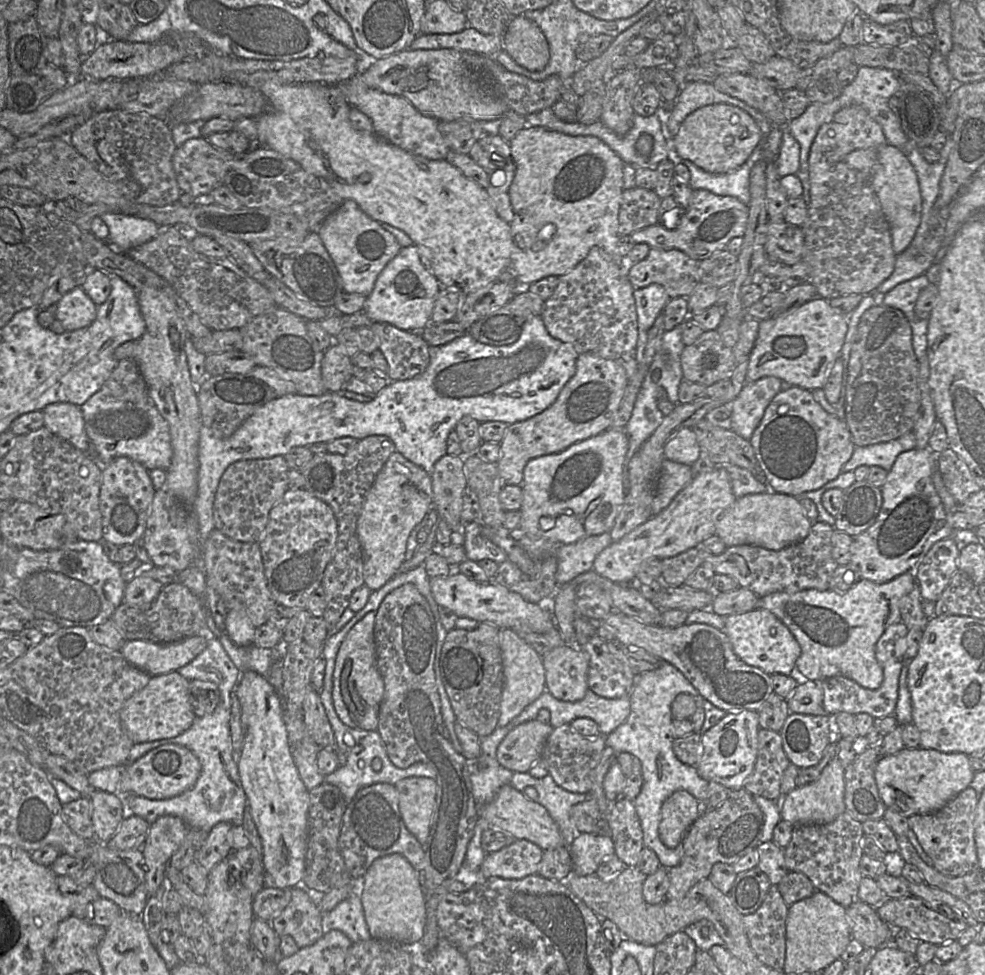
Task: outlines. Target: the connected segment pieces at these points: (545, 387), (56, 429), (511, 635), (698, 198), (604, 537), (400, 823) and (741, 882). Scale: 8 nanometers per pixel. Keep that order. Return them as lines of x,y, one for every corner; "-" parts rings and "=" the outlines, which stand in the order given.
538,315
528,318
526,320
526,322
523,324
522,331
518,340
511,345
493,346
493,345
483,344
477,341
475,338
473,338
469,333
466,333
445,345
442,345
440,347
431,347
430,363
422,374
408,380
389,382
389,384
381,392
376,394
374,399
370,402
364,403
364,402
355,401
342,396
340,393
331,393
331,392
326,392
321,396
304,396
300,394
288,394
280,398
273,399
267,402
266,404
264,404
263,406
261,406
259,409
255,411
254,414
252,414
249,418
247,418
239,426
239,428
228,438
221,439
215,437
212,431
203,425
200,429
199,446
198,446
198,450
201,455
201,459
198,460
199,461
198,491
191,507
198,522
199,546
201,548
201,562
202,562
202,544
205,543
210,532
215,528
214,500
216,496
216,491
224,471
232,463
240,460
266,459
279,455
285,456
295,447
299,447
299,446
309,447
315,443
321,443
321,442
329,443
335,439
342,437
353,437
358,440
362,440
367,436
385,435
389,437
395,444
396,447
395,452
402,454
407,460
421,467
429,475
431,475
434,471
436,462
447,454
447,438
450,432
455,429
457,423
463,417
466,416
471,417
473,419
476,419
480,423
488,422
488,421
500,421
510,425
515,422
520,422
523,420
527,420
533,416
536,416
537,414
549,408
554,403
562,388
575,374
576,362
578,356
579,356
578,352
574,349
574,347
571,344
564,343
552,337
549,334
542,319
542,316
=
57,402
47,405
42,412
44,426
47,429
67,440
79,450
92,455
79,406
67,402
=
513,629
500,630
500,649
504,685
498,727
503,727
534,702
546,690
546,686
542,656
522,640
=
705,189
693,190
688,207
680,219
675,229
667,229
656,223
642,230
630,234
634,243
646,243
650,248
663,250
677,249
681,250
694,260
701,261
709,258
713,253
726,249
727,243
734,237
743,237
746,232
749,216
748,205
743,204
733,196
721,196
=
609,532
582,538
559,546
557,554
557,585
570,583
578,575
593,569
596,557
612,543
=
378,783
360,789
347,805
339,837
339,849
351,877
364,877
372,863
383,856
404,856
419,875
424,890
425,852
423,846
405,826
395,785
=
755,867
737,874
727,895
739,913
745,916
758,910
771,886
768,876

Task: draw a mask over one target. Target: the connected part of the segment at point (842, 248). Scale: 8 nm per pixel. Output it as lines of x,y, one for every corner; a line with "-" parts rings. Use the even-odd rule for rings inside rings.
850,105
840,109
833,118
823,124
811,145
809,153
809,183
810,183
810,203
808,208
807,220
803,224
804,233
804,257
802,261
808,263
812,268
812,284
817,288
820,297
831,300
833,298
848,296
849,294
875,294
876,288
883,283
893,272
896,256
892,248
892,239
889,223
882,211
879,199
871,187
870,174
862,173
860,170
849,167
845,162
845,157
854,150
877,148
887,143
881,126
870,117
868,112
858,105

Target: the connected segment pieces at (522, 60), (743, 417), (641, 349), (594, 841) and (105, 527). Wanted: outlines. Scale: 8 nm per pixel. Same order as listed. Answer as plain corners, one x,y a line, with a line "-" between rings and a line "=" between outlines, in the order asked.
523,15
511,17
503,34
503,50
521,67
542,71
549,62
547,39
539,26
=
766,376
754,382
746,382
739,395
731,403
731,430
742,438
750,440
766,408
781,391
781,383
782,380
775,376
=
653,283
647,287
635,289
634,298
638,318
636,359
640,364
644,361
648,331
659,314
664,311
670,297
662,285
=
577,833
569,847
574,875
595,874
599,865
614,854
615,847
608,833
=
117,457
104,465
100,489
102,541
120,547
142,538
155,492
149,471
139,462
127,457

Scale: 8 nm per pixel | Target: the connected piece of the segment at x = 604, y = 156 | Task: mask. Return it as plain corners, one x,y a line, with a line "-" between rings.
526,126
519,130
514,138
509,142
511,157
516,165
516,171
513,181
509,187
509,196
514,212
514,219
509,224
512,236
511,269
515,280
520,286
529,286
530,284
546,276
562,276
572,270
588,255
590,249
599,246
604,249
619,265
620,269
628,276
629,266
626,257
620,255
617,242
618,234
618,215
621,206
621,197
623,187
623,167
622,159
601,139
594,136
571,136
544,127

